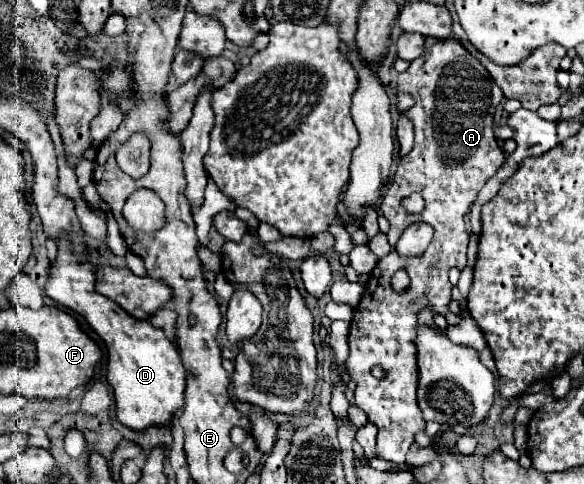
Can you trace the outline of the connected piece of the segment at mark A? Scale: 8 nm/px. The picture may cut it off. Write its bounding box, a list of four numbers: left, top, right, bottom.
[346,36,506,464]

